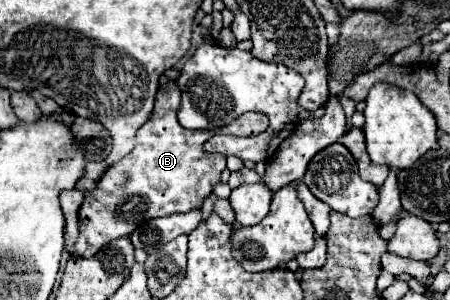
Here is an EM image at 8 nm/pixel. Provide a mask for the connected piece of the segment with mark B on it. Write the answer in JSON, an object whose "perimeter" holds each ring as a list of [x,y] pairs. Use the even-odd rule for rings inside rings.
{"perimeter":[[[169,82],[165,88],[159,88],[155,96],[155,108],[151,118],[137,130],[135,136],[135,148],[131,154],[127,154],[117,164],[109,166],[105,174],[97,180],[95,188],[85,194],[83,206],[79,208],[79,238],[75,240],[73,254],[81,258],[91,258],[107,246],[111,240],[129,236],[141,222],[159,218],[159,216],[171,216],[181,212],[191,212],[195,208],[201,208],[203,200],[213,192],[215,184],[221,182],[221,172],[225,170],[225,156],[223,154],[207,154],[203,150],[203,144],[215,133],[230,136],[255,136],[267,130],[269,118],[263,112],[245,112],[239,118],[235,118],[229,125],[215,130],[187,130],[179,124],[177,112],[181,108],[181,92],[175,82]]]}

